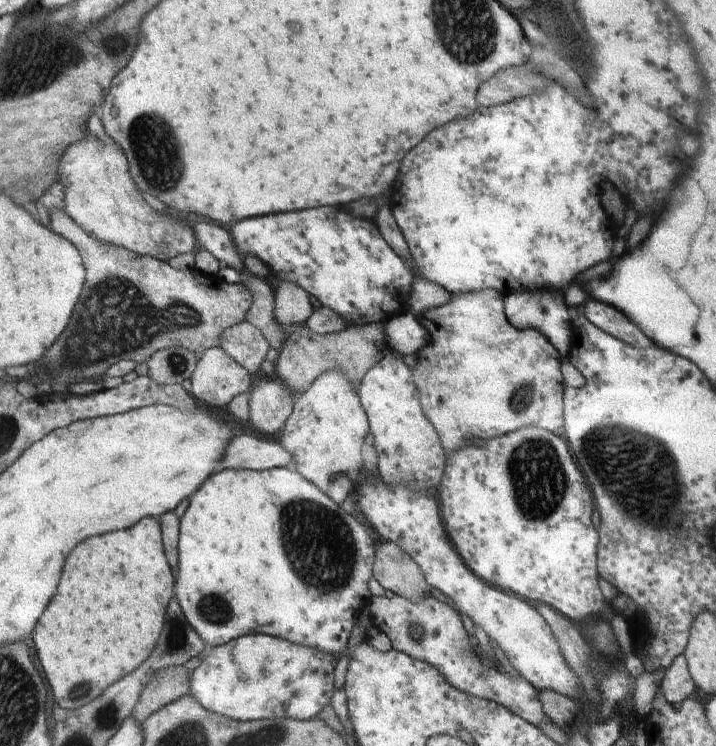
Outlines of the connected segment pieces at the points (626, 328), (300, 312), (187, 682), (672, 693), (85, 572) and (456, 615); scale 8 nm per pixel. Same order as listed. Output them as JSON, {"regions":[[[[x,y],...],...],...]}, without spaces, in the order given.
{"regions":[[[[587,298],[583,303],[583,316],[599,330],[629,346],[645,348],[651,342],[618,310],[598,300]]],[[[280,282],[274,294],[276,321],[285,329],[299,329],[308,324],[315,312],[310,294],[299,285]]],[[[185,666],[161,670],[161,678],[152,679],[153,682],[150,682],[141,694],[136,710],[133,710],[132,717],[139,724],[143,724],[149,716],[156,714],[165,706],[191,693],[191,675]]],[[[682,654],[673,658],[673,662],[664,669],[660,683],[661,694],[669,704],[679,704],[681,700],[691,696],[695,686],[686,668],[686,661]]],[[[143,518],[129,530],[85,540],[65,564],[65,574],[49,610],[33,632],[37,652],[59,707],[69,713],[99,698],[109,686],[132,674],[156,650],[164,630],[168,607],[175,597],[176,582],[165,556],[164,535],[159,519]]],[[[429,594],[423,602],[411,602],[409,598],[400,595],[393,595],[392,598],[375,596],[367,610],[371,614],[373,626],[389,636],[393,649],[409,654],[411,658],[429,662],[445,676],[451,686],[467,692],[469,696],[497,702],[535,727],[555,729],[545,712],[542,712],[533,686],[521,676],[512,676],[483,664],[482,656],[471,645],[461,614],[447,600],[437,594]]]]}

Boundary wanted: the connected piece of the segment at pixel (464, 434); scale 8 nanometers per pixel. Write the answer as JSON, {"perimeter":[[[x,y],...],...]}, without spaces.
{"perimeter":[[[485,289],[479,292],[457,293],[453,295],[454,299],[446,305],[438,306],[432,309],[424,310],[416,317],[425,327],[430,335],[428,344],[419,350],[419,354],[415,354],[417,360],[416,365],[412,368],[413,376],[415,376],[417,386],[421,390],[421,402],[424,403],[425,414],[432,420],[433,426],[437,428],[437,432],[441,436],[441,442],[444,443],[447,453],[459,450],[459,446],[467,446],[468,443],[487,440],[493,436],[503,436],[507,432],[513,432],[521,426],[541,426],[543,430],[555,432],[561,428],[563,424],[563,414],[561,414],[561,392],[564,392],[563,382],[561,382],[561,374],[559,374],[559,351],[545,338],[544,334],[534,328],[517,329],[511,324],[507,318],[504,307],[504,294],[497,289]]]}

